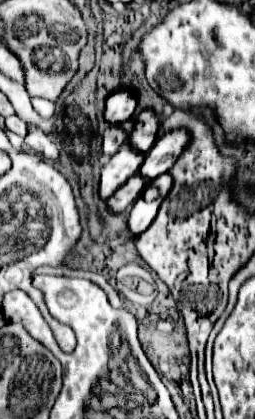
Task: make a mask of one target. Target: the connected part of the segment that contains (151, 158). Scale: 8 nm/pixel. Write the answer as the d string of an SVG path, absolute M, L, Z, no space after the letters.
M183 128L163 134L153 144L153 148L145 154L145 162L143 162L139 172L143 176L147 176L149 180L157 178L159 174L169 172L171 166L175 164L175 158L179 158L179 154L183 154L183 150L187 148L189 140L191 140L191 136Z

